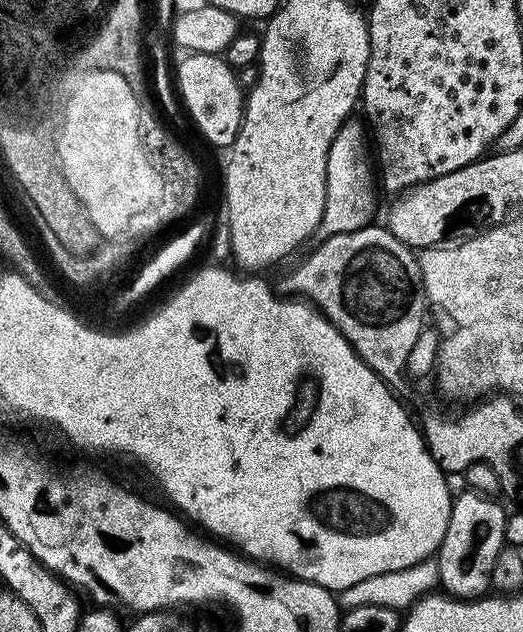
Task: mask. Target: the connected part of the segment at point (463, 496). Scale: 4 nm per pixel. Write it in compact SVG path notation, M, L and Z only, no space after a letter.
M463 491L451 504L449 527L435 559L438 564L440 587L450 596L463 601L484 597L491 585L494 561L506 543L507 511L494 497L475 491Z

